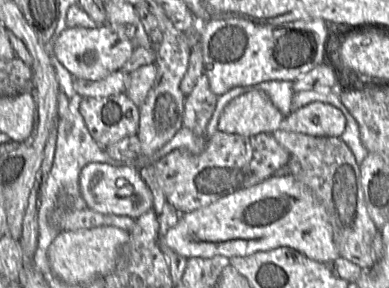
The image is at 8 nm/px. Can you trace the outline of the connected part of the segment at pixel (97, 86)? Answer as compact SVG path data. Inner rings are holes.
M118 70L100 80L74 79L73 87L81 97L108 97L127 90L127 74Z

